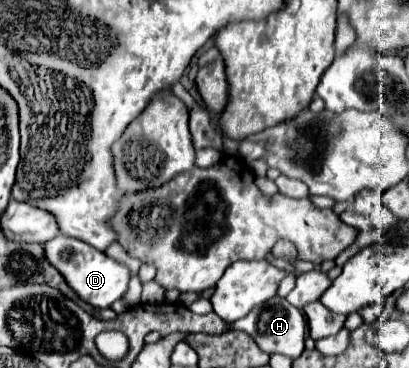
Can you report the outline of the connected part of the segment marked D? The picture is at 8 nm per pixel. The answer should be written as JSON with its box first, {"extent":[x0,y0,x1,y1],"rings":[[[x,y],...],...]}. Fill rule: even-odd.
{"extent":[44,236,130,308],"rings":[[[68,236],[52,238],[50,242],[44,244],[44,254],[46,260],[62,274],[66,284],[72,286],[72,290],[94,308],[110,308],[112,302],[120,300],[128,288],[128,280],[130,280],[128,268],[82,240],[68,238]]]}

